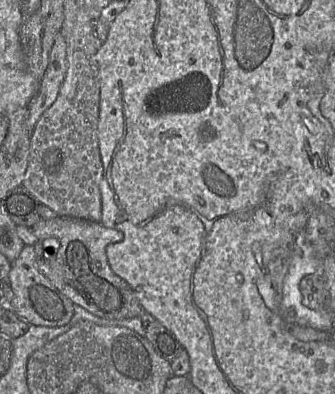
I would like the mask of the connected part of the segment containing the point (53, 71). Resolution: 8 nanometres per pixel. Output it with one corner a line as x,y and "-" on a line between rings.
59,31
55,36
49,55
49,62
40,82
39,90
28,105
29,114
26,128
30,134
33,133
42,114
56,100
60,87
64,82
68,67
66,48
65,38

